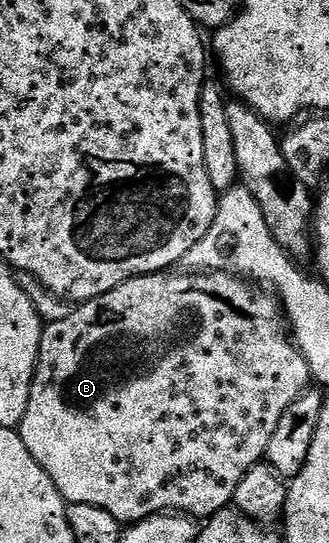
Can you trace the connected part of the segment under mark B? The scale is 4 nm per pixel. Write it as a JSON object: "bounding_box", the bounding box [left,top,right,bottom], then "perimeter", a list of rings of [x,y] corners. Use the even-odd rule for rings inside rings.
{"bounding_box":[17,271,313,525],"perimeter":[[[226,271],[171,274],[175,273],[138,275],[101,297],[78,304],[65,321],[46,324],[35,362],[29,405],[17,428],[19,436],[25,441],[25,449],[33,453],[33,461],[49,473],[53,485],[57,485],[61,497],[68,504],[97,505],[97,509],[113,513],[120,525],[140,523],[150,515],[164,513],[182,513],[203,521],[219,511],[228,510],[235,498],[237,485],[241,485],[241,477],[264,462],[269,441],[285,409],[289,409],[289,405],[293,405],[293,401],[297,401],[297,397],[301,397],[313,383],[309,365],[289,334],[283,304],[270,290],[246,278],[229,275]]]}

